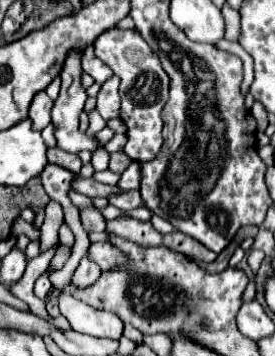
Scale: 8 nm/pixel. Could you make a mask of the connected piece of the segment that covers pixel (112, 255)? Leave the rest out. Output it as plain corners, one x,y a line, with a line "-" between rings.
91,243
89,247
89,253
91,253
91,259
105,271
105,269
111,269
113,265
117,263
123,263
125,257
109,243

